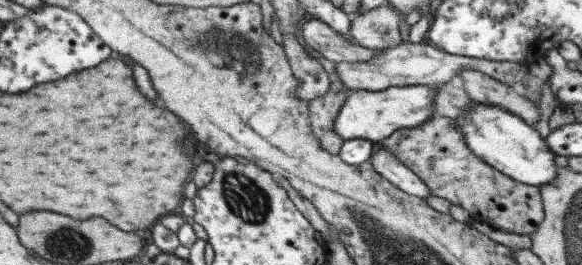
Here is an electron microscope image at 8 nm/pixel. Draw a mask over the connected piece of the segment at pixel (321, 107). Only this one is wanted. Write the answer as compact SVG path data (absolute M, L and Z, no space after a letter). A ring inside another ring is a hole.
M328 90L324 96L308 100L311 131L325 151L338 155L344 140L332 129L334 119L346 98L345 90Z

